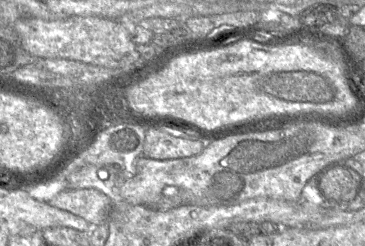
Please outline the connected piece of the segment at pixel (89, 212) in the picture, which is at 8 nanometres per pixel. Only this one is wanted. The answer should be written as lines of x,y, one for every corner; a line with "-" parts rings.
94,188
66,189
48,204
85,219
91,226
108,221
112,209
112,200

